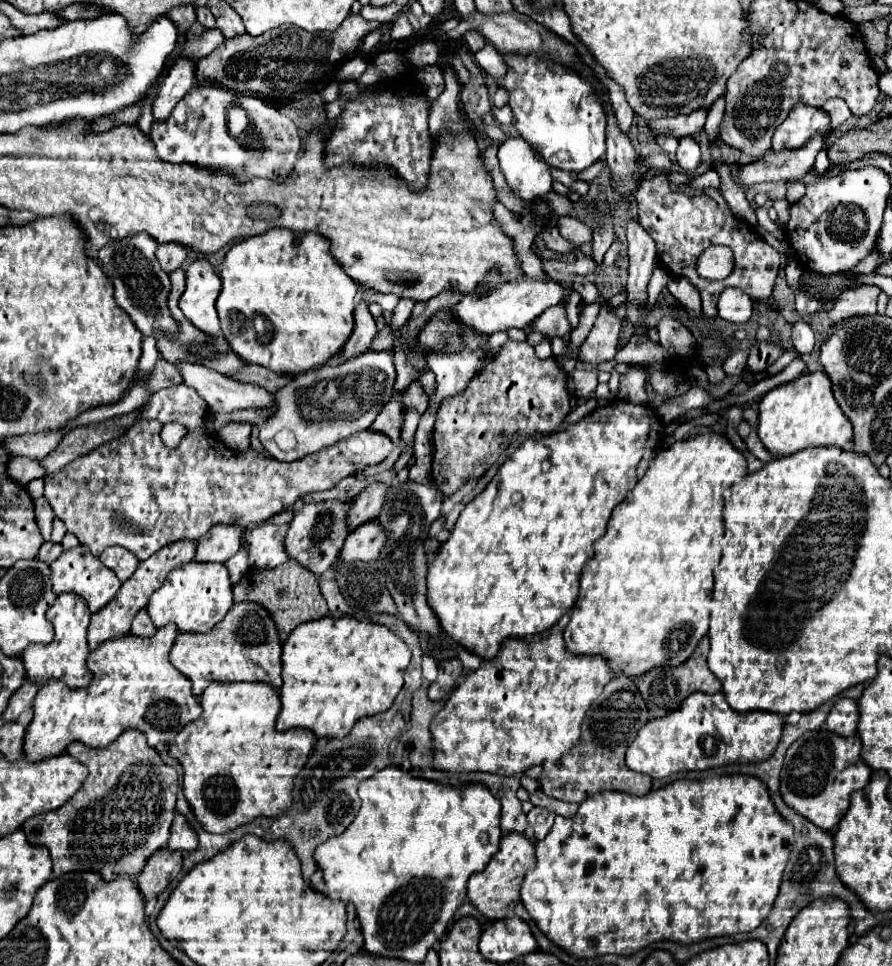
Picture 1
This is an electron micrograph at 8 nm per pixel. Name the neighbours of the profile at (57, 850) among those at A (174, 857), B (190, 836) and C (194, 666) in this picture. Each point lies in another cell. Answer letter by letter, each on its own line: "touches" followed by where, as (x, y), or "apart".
A: touches (148, 859)
B: touches (169, 828)
C: apart

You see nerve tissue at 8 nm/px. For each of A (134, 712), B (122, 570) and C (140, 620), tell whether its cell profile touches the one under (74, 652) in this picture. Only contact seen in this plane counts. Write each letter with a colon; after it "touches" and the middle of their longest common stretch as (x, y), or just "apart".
A: touches (71, 686)
B: apart
C: apart

